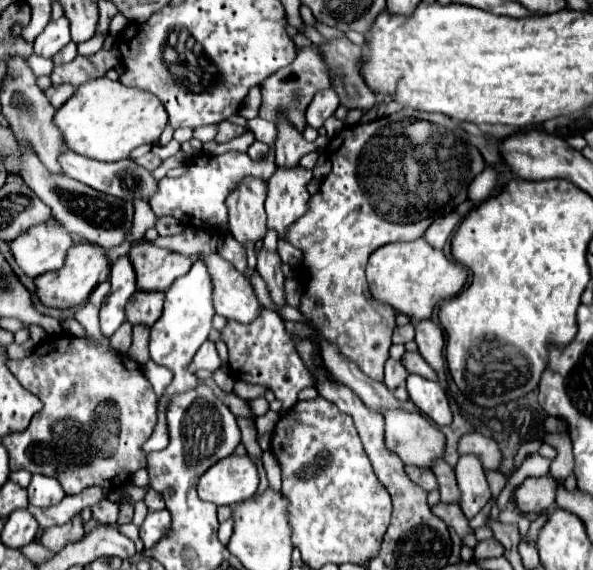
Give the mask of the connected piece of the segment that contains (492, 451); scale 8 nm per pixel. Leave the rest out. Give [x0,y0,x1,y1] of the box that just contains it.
[458,433,502,469]

